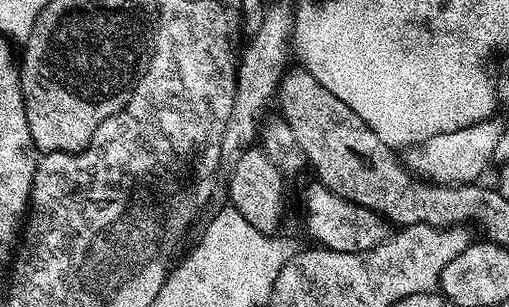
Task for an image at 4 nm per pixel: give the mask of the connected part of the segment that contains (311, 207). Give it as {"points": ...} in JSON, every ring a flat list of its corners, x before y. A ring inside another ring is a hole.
{"points":[[312,181,304,193,306,229,319,246,330,251,360,253,374,249,389,238,390,229,382,216,356,205,338,194,332,194,322,183]]}

